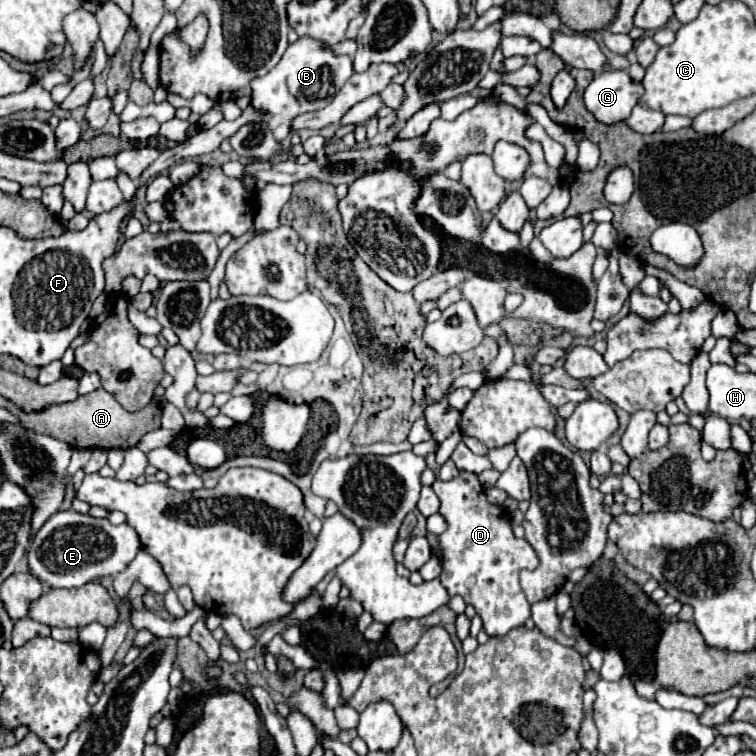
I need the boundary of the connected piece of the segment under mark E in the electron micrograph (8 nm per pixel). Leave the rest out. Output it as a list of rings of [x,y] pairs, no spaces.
[[[59,510],[37,532],[29,546],[27,562],[31,574],[51,588],[73,588],[103,576],[119,574],[133,562],[139,550],[141,542],[129,524],[115,526],[107,518],[95,518],[75,510]]]

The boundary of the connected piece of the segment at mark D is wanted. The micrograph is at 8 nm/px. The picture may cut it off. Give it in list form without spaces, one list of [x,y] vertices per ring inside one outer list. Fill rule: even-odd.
[[[461,472],[449,482],[437,478],[433,490],[441,502],[439,512],[449,524],[439,536],[443,562],[443,572],[439,576],[441,584],[449,596],[459,594],[465,604],[475,608],[477,616],[483,620],[483,630],[489,636],[505,636],[511,628],[523,626],[531,616],[531,604],[519,586],[519,572],[537,568],[539,560],[535,550],[527,540],[513,536],[507,510],[487,502],[475,474]]]

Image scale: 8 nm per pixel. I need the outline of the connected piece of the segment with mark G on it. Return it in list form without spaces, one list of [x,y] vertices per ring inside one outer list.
[[[605,70],[601,76],[597,74],[593,78],[593,82],[587,86],[585,90],[585,106],[587,110],[603,124],[617,124],[617,122],[625,122],[633,110],[633,106],[639,102],[641,94],[645,92],[645,88],[641,86],[641,82],[631,80],[631,76],[627,74],[627,70]]]

